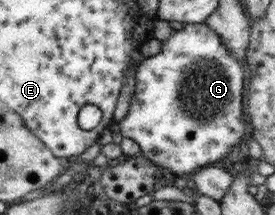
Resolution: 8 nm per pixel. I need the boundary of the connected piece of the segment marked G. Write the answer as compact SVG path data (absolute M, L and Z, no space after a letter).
M203 22L183 23L180 30L172 31L167 39L162 41L159 53L135 64L135 71L136 84L134 94L130 100L129 110L122 120L118 122L120 134L134 140L140 146L143 155L163 168L168 169L172 174L188 177L190 174L196 173L198 168L206 166L206 164L218 163L218 160L222 160L222 158L226 160L226 154L230 154L233 151L232 146L240 144L246 138L246 126L244 126L244 120L242 120L242 80L244 80L242 65L227 49L220 37Z

